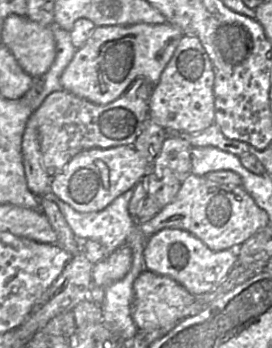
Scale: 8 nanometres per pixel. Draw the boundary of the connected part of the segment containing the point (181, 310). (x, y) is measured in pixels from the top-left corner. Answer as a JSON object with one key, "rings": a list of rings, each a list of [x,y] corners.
{"rings":[[[144,270],[133,283],[132,319],[138,328],[154,329],[176,325],[182,319],[199,313],[205,307],[197,297],[189,293],[181,284],[168,276]]]}

